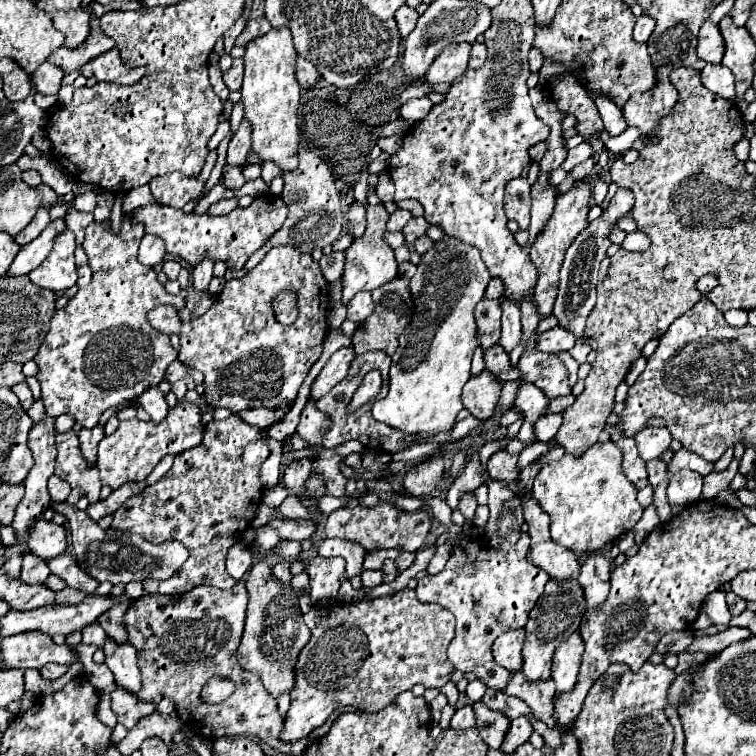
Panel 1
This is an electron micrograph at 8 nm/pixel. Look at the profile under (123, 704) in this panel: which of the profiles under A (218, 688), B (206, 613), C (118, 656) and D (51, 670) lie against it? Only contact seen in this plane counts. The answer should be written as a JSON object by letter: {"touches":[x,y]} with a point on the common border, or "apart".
{"A":"apart","B":{"touches":[145,702]},"C":{"touches":[127,691]},"D":"apart"}

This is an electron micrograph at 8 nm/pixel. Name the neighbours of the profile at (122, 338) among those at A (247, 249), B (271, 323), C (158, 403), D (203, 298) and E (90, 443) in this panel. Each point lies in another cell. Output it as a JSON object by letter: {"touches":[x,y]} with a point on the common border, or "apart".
{"A":{"touches":[137,222]},"B":{"touches":[154,327]},"C":{"touches":[143,391]},"D":{"touches":[184,302]},"E":{"touches":[89,427]}}

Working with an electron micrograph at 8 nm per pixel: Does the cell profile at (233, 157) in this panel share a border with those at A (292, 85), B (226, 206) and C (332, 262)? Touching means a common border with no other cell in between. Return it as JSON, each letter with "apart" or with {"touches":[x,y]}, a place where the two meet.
{"A":{"touches":[251,132]},"B":"apart","C":"apart"}

